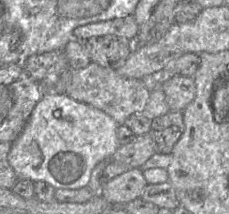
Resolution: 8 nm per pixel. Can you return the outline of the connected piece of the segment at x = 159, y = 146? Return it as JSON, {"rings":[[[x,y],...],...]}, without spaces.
{"rings":[[[169,111],[160,117],[152,118],[149,134],[156,153],[170,155],[184,129],[182,111]]]}

